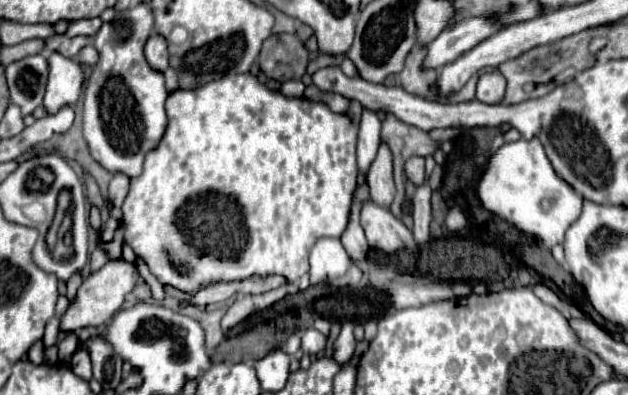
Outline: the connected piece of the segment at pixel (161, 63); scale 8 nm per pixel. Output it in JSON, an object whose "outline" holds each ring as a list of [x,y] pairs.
{"outline":[[[153,32],[145,44],[145,58],[149,62],[151,68],[159,70],[159,72],[165,72],[165,68],[169,66],[169,52],[167,52],[167,40]]]}

